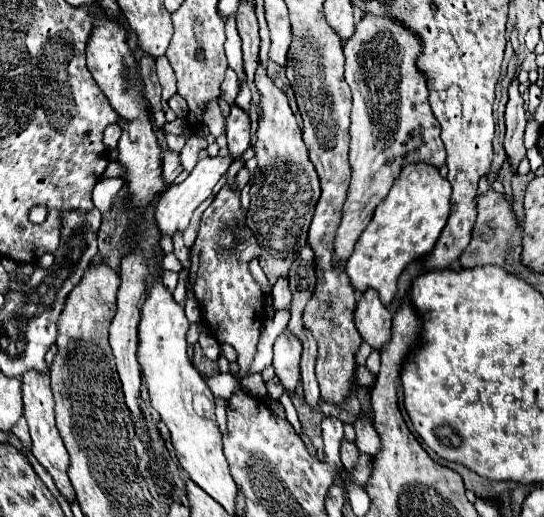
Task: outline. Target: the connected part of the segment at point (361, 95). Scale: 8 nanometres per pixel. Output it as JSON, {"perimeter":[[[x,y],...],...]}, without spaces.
{"perimeter":[[[365,16],[357,26],[355,34],[345,44],[345,80],[353,94],[351,108],[351,150],[349,150],[349,166],[351,166],[351,184],[347,190],[347,200],[343,204],[343,218],[335,232],[335,250],[333,264],[345,266],[349,256],[353,254],[353,246],[365,226],[373,218],[373,210],[387,196],[395,176],[399,176],[401,168],[413,162],[427,162],[435,168],[445,164],[445,146],[441,142],[441,128],[435,116],[431,116],[431,106],[427,104],[427,82],[419,76],[415,68],[415,56],[419,54],[419,38],[413,32],[407,32],[401,24],[387,20],[387,16]]]}

